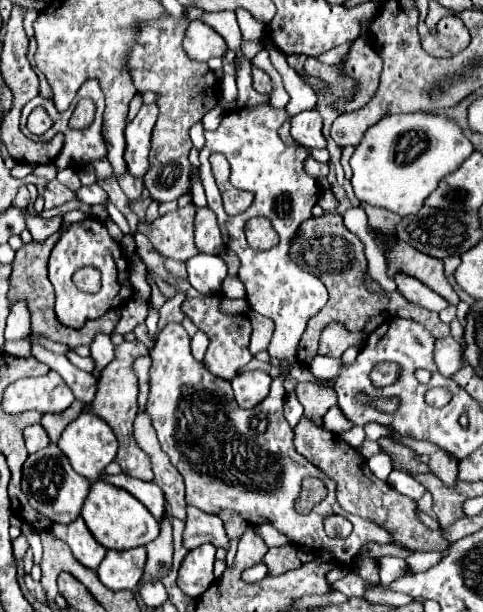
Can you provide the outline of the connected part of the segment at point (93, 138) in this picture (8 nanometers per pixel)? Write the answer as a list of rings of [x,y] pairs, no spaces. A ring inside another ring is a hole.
[[[88,80],[88,82],[84,82],[82,86],[80,86],[80,90],[78,90],[78,94],[76,94],[76,100],[70,104],[70,108],[64,112],[64,114],[60,114],[56,108],[54,108],[54,104],[52,104],[52,100],[48,100],[48,98],[42,98],[42,96],[36,96],[36,98],[32,98],[26,106],[22,109],[22,118],[26,120],[28,118],[28,114],[36,108],[36,106],[44,106],[46,110],[48,110],[48,114],[52,116],[52,120],[54,120],[54,126],[44,133],[43,136],[33,135],[26,126],[22,128],[22,132],[30,139],[34,141],[43,141],[47,142],[51,140],[57,132],[62,132],[64,134],[64,146],[62,146],[62,150],[60,150],[60,154],[56,156],[56,168],[58,170],[64,170],[64,168],[78,168],[78,170],[82,170],[82,168],[86,168],[90,162],[94,162],[94,160],[102,160],[102,158],[106,158],[106,142],[104,142],[104,136],[102,136],[102,114],[104,114],[104,94],[102,94],[102,90],[100,90],[100,84],[96,82],[96,80]],[[82,96],[96,96],[96,120],[92,122],[92,126],[88,126],[86,130],[70,130],[68,128],[68,118],[72,116],[72,112],[74,112],[74,106],[76,106],[76,102],[78,102],[78,98],[82,98]]]

